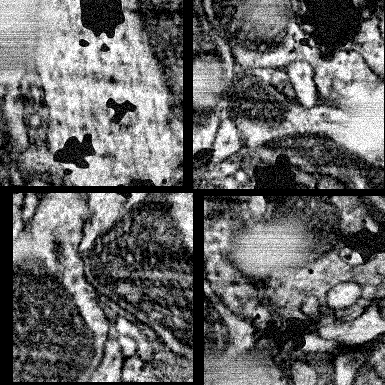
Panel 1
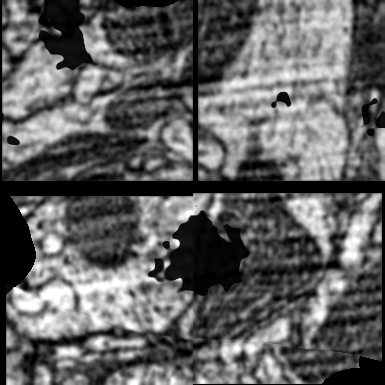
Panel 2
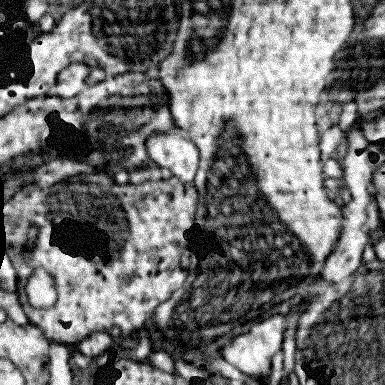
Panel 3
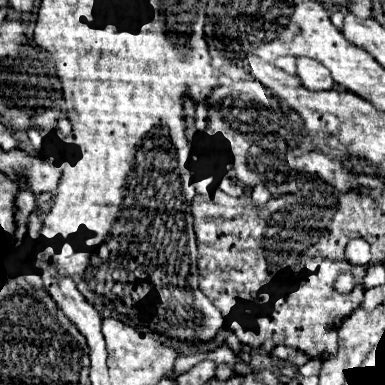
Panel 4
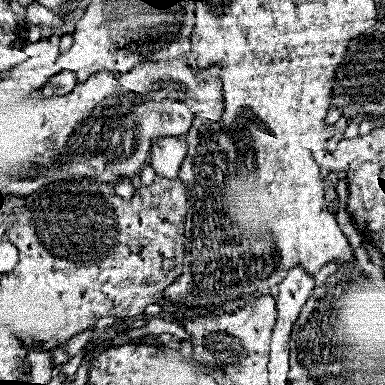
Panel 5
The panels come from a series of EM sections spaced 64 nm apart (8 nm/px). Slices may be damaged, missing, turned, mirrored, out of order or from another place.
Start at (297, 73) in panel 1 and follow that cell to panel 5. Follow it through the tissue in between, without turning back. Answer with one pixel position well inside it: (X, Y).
(58, 85)

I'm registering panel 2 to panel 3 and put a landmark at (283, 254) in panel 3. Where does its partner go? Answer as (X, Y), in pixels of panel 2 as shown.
(293, 251)

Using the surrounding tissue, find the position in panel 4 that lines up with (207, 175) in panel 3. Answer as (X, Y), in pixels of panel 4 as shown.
(180, 188)

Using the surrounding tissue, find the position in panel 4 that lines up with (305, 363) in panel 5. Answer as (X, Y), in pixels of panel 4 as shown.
(71, 377)

